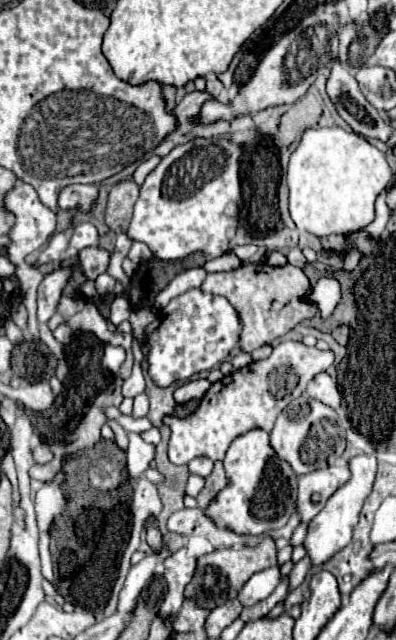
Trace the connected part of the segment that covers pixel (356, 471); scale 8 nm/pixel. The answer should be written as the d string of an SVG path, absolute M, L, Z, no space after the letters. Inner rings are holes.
M354 456L350 460L350 472L352 472L352 478L348 480L348 484L338 488L330 496L326 508L322 512L318 512L318 516L314 516L308 526L308 536L304 540L304 546L306 546L306 554L310 556L312 564L316 564L316 566L324 564L336 552L340 552L344 546L348 546L352 532L358 524L358 516L364 506L364 500L372 492L372 482L376 476L376 458L374 456Z

